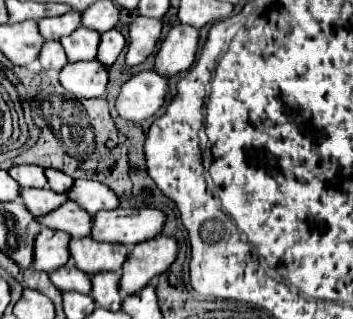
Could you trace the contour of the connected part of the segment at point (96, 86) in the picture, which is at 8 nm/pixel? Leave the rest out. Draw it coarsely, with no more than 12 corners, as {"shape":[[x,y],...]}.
{"shape":[[94,61],[68,63],[60,85],[74,99],[102,97],[108,69]]}

